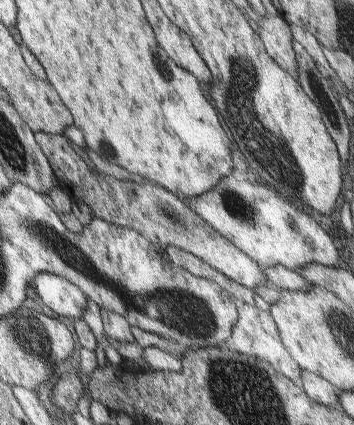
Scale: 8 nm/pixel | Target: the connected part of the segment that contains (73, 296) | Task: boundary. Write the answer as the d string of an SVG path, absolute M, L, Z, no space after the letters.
M40 273L34 277L36 299L60 317L84 317L89 297L78 285L57 274Z

